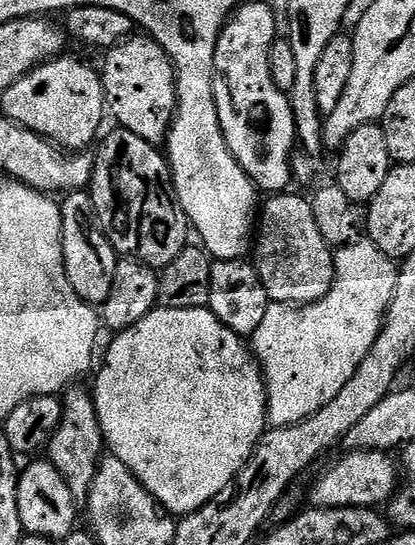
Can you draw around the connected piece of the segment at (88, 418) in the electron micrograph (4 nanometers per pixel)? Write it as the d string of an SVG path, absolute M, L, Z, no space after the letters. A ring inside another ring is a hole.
M71 388L62 395L63 415L57 428L57 432L51 438L50 444L45 447L46 457L51 465L61 472L61 476L69 484L71 495L76 503L86 503L91 485L95 479L95 473L99 463L105 454L103 429L97 416L94 397L83 390ZM48 454L48 455L47 455Z

